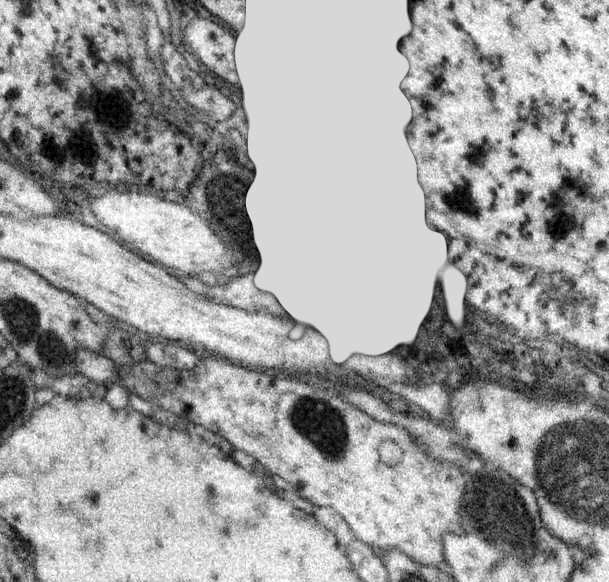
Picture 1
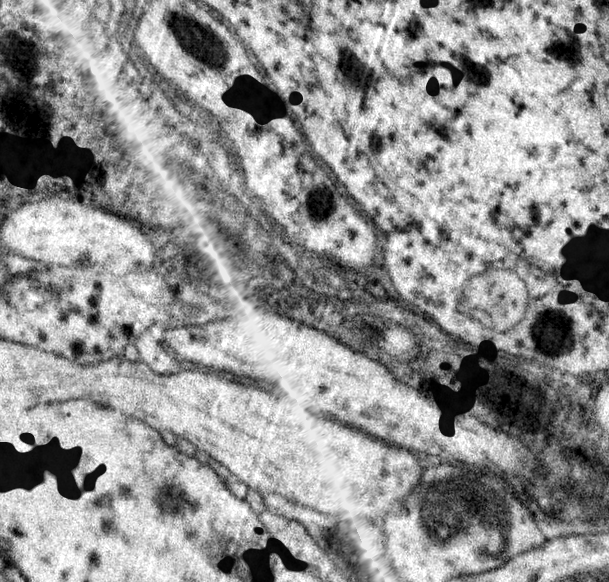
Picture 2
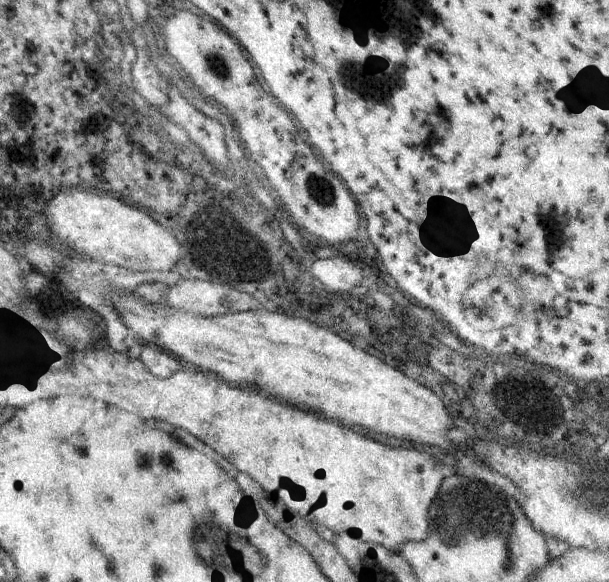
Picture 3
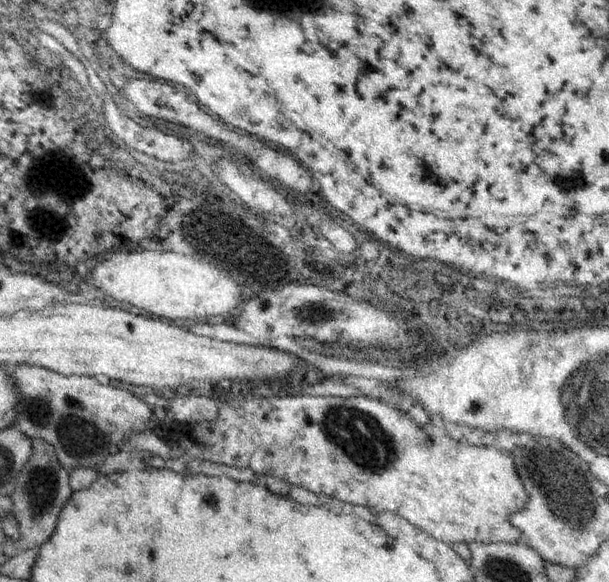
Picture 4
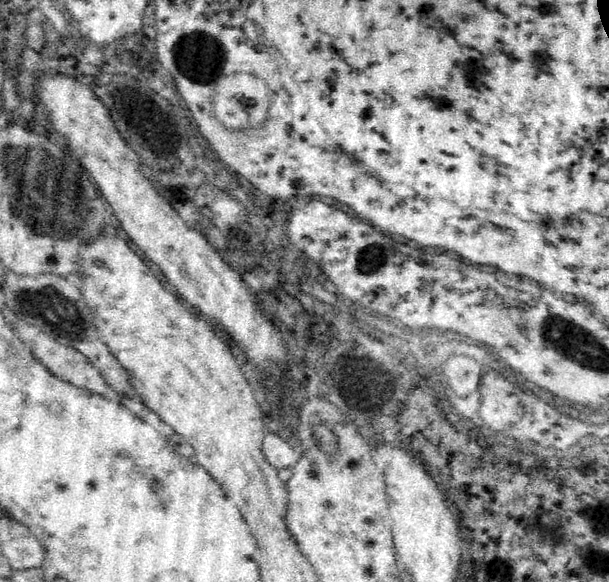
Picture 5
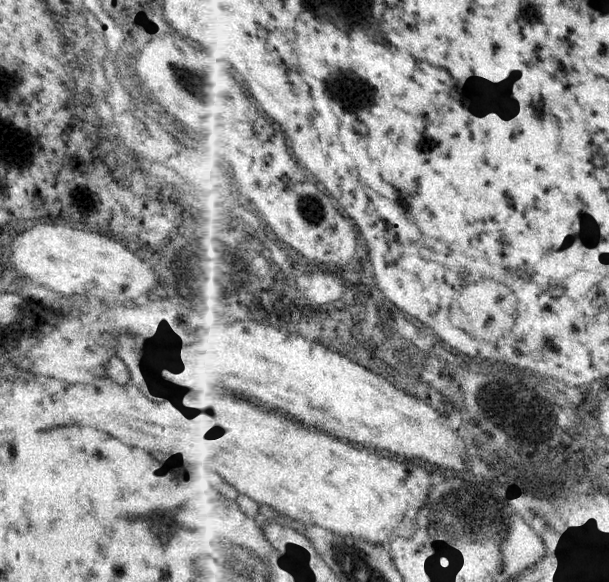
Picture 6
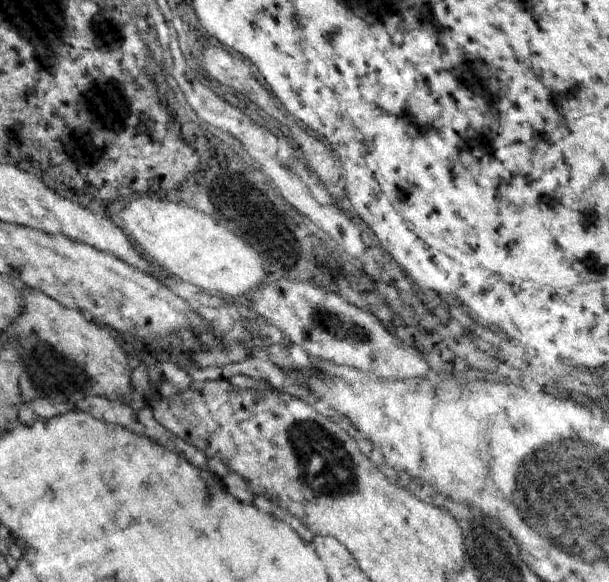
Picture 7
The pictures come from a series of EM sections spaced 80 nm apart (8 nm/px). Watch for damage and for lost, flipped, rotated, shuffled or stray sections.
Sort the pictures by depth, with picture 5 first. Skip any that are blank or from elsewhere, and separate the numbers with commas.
5, 2, 6, 3, 1, 4, 7

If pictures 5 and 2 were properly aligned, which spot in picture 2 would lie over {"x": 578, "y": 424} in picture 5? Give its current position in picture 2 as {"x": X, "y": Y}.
{"x": 108, "y": 49}

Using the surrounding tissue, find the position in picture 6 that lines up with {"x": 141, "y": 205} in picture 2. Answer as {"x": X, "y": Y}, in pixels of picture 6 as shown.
{"x": 125, "y": 230}

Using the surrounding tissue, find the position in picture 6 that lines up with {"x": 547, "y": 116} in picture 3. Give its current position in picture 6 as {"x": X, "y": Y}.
{"x": 532, "y": 121}

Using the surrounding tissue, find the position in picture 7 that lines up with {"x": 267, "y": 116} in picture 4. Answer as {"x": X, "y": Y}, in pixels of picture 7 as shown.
{"x": 320, "y": 113}

